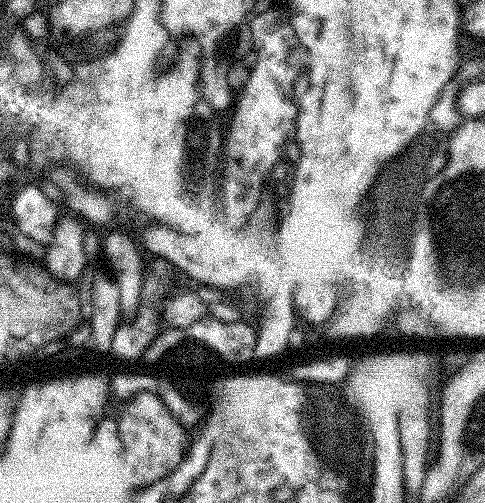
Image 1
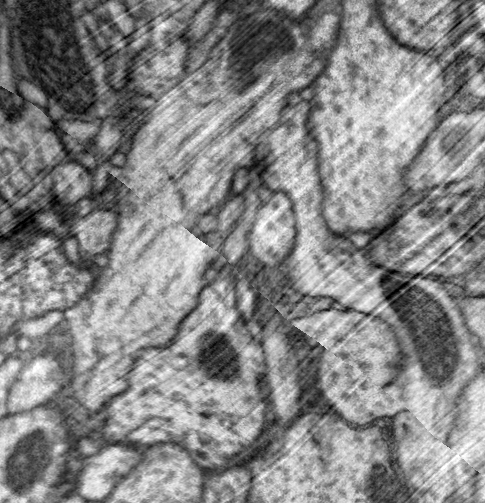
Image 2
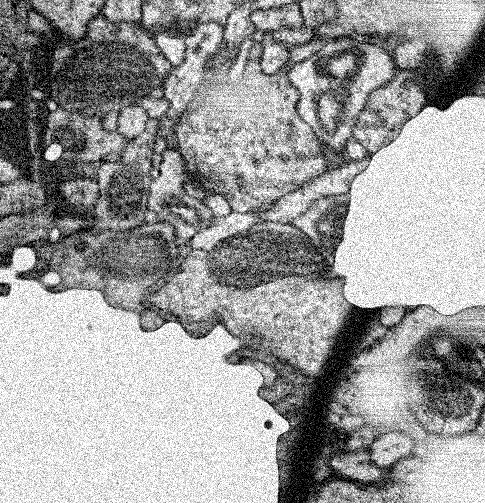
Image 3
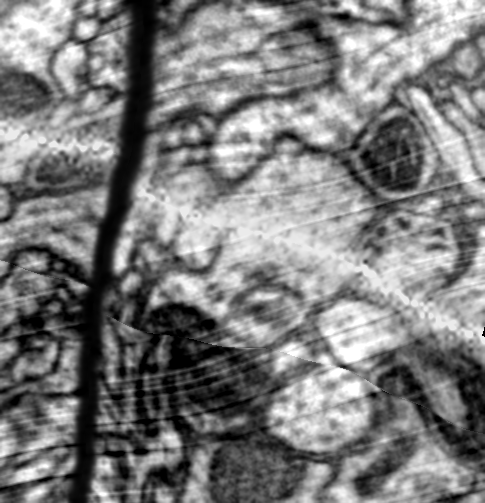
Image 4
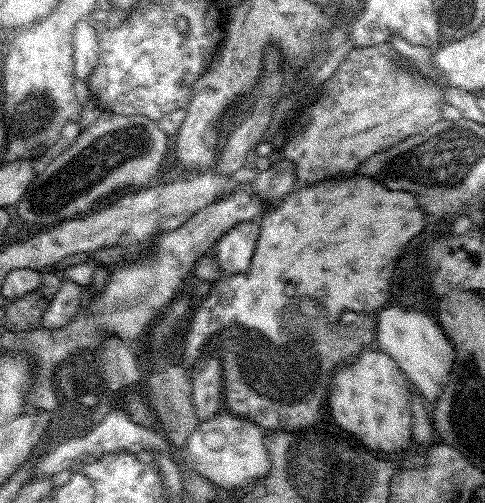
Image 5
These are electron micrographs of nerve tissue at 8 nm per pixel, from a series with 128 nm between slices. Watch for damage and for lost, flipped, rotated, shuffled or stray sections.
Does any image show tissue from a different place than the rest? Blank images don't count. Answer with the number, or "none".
3

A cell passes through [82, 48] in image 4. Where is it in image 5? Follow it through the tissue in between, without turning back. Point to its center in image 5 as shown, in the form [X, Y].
[86, 50]

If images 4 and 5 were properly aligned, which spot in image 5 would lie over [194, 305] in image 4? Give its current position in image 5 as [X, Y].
[250, 320]

